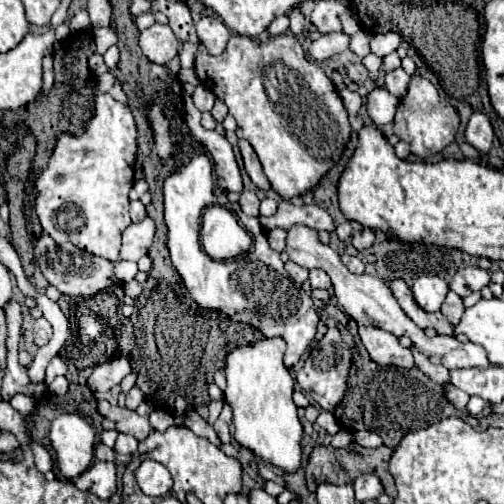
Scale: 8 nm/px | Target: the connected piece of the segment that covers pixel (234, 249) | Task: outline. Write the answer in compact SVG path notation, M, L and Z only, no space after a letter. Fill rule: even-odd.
M212 206L204 212L200 238L204 250L214 260L234 258L246 252L252 244L252 238L238 224L236 216L222 206Z

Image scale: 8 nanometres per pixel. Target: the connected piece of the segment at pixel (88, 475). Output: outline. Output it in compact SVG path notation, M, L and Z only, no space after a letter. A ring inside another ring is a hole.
M96 460L76 478L74 486L98 496L100 500L108 500L116 492L116 466L112 462Z

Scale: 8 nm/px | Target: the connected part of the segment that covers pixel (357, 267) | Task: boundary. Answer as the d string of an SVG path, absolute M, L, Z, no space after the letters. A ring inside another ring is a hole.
M342 254L340 258L342 258L342 264L344 264L350 272L354 272L354 274L364 274L364 264L362 264L362 260L360 260L358 256Z

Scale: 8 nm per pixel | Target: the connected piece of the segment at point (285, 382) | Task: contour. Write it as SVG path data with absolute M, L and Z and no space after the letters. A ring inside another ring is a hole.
M264 338L260 342L256 342L254 346L244 346L244 348L236 348L234 352L228 354L226 358L226 380L228 386L224 390L224 400L232 404L234 410L234 440L254 452L260 460L292 474L298 472L300 464L302 464L302 434L304 428L300 424L300 418L296 414L296 406L292 402L292 390L294 390L294 380L288 372L288 368L282 364L282 356L286 350L286 342L282 338Z

